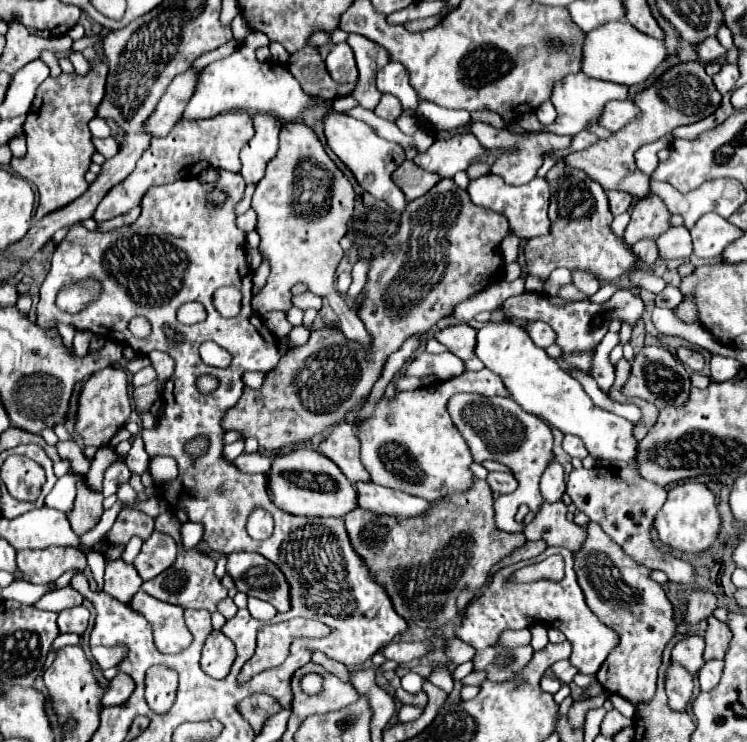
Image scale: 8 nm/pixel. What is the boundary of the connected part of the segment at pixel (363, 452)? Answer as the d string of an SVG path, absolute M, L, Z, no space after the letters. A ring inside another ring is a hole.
M482 369L476 373L468 371L468 373L462 373L448 381L438 381L434 385L426 385L422 389L402 391L402 393L396 393L392 399L382 395L382 399L376 403L374 415L370 415L370 419L362 419L356 423L358 441L360 441L360 459L366 467L366 471L370 473L370 479L378 485L384 485L390 489L400 489L410 495L422 497L426 501L436 501L454 491L466 491L474 479L472 471L470 471L472 455L468 451L466 441L462 439L458 429L452 425L450 415L446 411L448 399L454 393L462 393L462 391L480 393L480 395L504 395L504 397L508 395L500 377L488 369Z

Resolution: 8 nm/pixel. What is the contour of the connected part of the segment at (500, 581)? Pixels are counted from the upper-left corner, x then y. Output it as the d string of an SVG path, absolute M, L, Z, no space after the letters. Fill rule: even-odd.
M550 547L548 551L540 553L538 557L530 559L530 561L520 561L518 565L510 565L502 571L498 571L492 581L488 583L488 587L484 589L482 597L474 599L468 609L464 619L460 621L460 625L456 627L455 635L458 639L472 645L476 649L476 655L472 659L474 663L474 671L484 671L486 679L492 683L504 683L504 681L516 681L522 675L524 665L532 659L532 649L530 647L516 647L516 649L508 649L502 647L500 635L508 629L522 629L526 625L534 625L538 621L544 621L556 629L560 629L566 639L572 643L572 655L569 657L570 663L580 671L580 673L596 673L600 669L600 665L604 663L604 659L608 657L610 649L616 647L618 643L618 633L610 627L606 627L596 615L592 615L592 611L586 607L584 603L584 595L582 589L576 583L576 573L572 569L572 553L564 547ZM546 555L562 555L566 561L566 575L562 581L534 581L530 585L516 585L510 583L510 575L514 571L518 571L520 567L526 567L530 563L538 563L542 561ZM502 653L510 653L514 655L514 663L508 669L498 671L494 667L494 657L502 655Z

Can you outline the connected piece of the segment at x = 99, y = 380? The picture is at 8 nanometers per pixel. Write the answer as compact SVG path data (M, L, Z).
M106 367L94 373L82 387L78 397L78 411L74 421L74 431L80 435L86 447L106 447L116 431L128 421L130 417L130 401L128 401L128 379L124 369L120 367Z

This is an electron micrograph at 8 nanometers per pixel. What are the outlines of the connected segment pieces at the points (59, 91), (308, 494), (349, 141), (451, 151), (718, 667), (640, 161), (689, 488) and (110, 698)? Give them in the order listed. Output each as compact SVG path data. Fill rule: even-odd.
M94 63L86 77L62 73L60 77L48 77L36 91L28 119L24 123L28 153L24 159L12 159L10 163L10 167L20 177L34 183L38 189L40 205L36 209L36 219L66 207L90 187L84 179L90 167L90 155L94 153L88 121L96 117L96 105L104 97L106 73L106 63Z
M294 449L278 455L268 471L272 501L286 513L310 517L344 517L356 507L356 489L338 467L318 451Z
M328 113L328 115L324 115L322 127L324 127L324 137L326 137L328 147L354 173L360 187L366 189L376 199L388 203L392 207L392 211L396 215L400 215L404 211L404 207L406 207L406 199L404 199L402 191L392 183L390 175L406 159L404 149L398 143L380 139L372 131L372 127L368 127L366 123L362 123L358 119L352 119L350 115L344 115L344 113Z
M460 133L436 141L428 151L418 153L412 161L440 177L454 177L458 171L468 169L468 165L480 159L484 153L486 149L472 133Z
M710 659L704 663L704 667L698 671L698 677L700 677L700 687L702 691L710 691L718 685L720 681L720 673L722 673L722 667L724 663L718 661L718 659Z
M664 135L662 139L654 141L654 143L648 143L646 147L640 147L636 153L634 153L634 159L636 159L636 167L644 173L644 175L652 175L654 169L658 167L658 151L668 147L672 143L672 135Z
M682 481L674 485L672 491L668 491L664 507L658 511L654 519L654 527L658 529L658 539L674 549L696 553L710 547L720 529L720 515L714 503L714 493L698 481Z
M118 673L110 685L106 687L102 705L110 707L110 705L122 705L126 699L130 697L130 675L126 673Z

